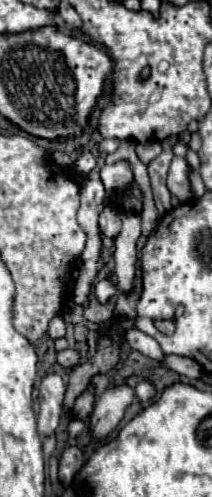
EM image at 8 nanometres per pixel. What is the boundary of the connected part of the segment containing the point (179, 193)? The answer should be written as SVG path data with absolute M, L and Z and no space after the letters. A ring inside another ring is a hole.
M173 156L169 166L169 176L167 176L167 188L181 204L191 202L195 196L189 182L189 164L183 156Z

